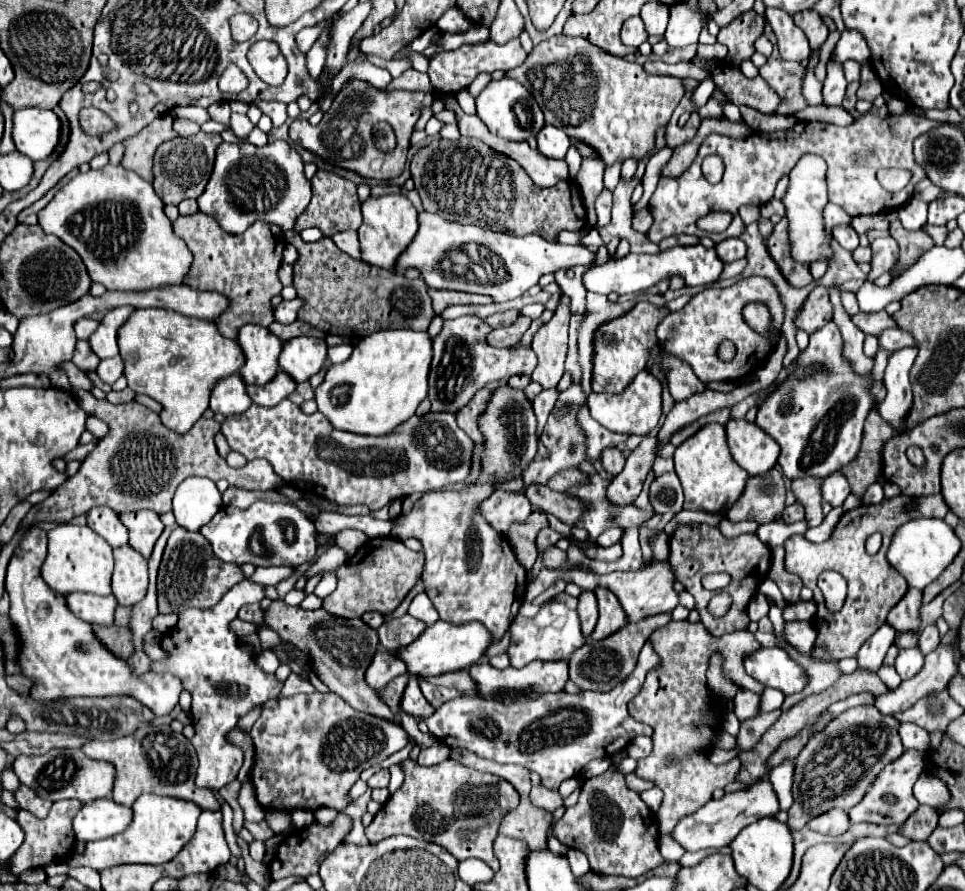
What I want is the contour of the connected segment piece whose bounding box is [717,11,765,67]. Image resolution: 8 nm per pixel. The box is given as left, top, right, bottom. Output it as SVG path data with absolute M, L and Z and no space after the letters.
M747 11L741 19L735 19L729 27L721 29L717 41L729 47L725 65L739 67L741 61L749 59L755 53L753 43L763 33L763 27L765 27L765 19L755 11Z

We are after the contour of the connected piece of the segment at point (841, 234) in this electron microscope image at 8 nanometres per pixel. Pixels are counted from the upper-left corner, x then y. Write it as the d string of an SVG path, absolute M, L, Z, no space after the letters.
M837 225L831 229L831 235L835 241L839 241L841 247L855 251L859 247L859 235L855 233L855 229L851 225Z

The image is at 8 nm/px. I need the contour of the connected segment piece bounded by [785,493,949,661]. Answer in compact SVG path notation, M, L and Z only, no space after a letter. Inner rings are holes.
M899 495L893 499L883 499L879 505L861 505L853 511L843 513L839 519L833 535L825 543L809 543L803 535L795 535L787 539L785 543L785 567L789 573L795 573L801 577L803 585L813 592L813 601L817 603L817 613L813 623L817 625L817 641L815 641L813 659L821 661L839 661L845 657L855 657L861 643L865 643L873 631L881 625L881 621L887 617L887 613L897 605L903 595L907 593L907 583L889 567L889 561L885 557L889 541L899 525L917 519L917 517L939 517L943 519L949 511L947 503L943 501L943 495L929 495L929 497L917 497L917 507L907 509L911 497ZM879 531L883 535L883 545L877 555L867 555L865 551L865 539ZM833 569L841 573L847 579L847 599L841 611L829 613L823 605L823 595L817 586L820 573Z

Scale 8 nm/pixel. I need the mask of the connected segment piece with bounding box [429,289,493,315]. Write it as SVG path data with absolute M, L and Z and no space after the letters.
M429 289L429 297L433 301L433 311L437 315L445 307L451 307L451 305L469 305L469 303L487 305L487 303L493 303L493 299L489 299L485 295L469 295L469 293L461 293L461 291L435 291L435 289Z

